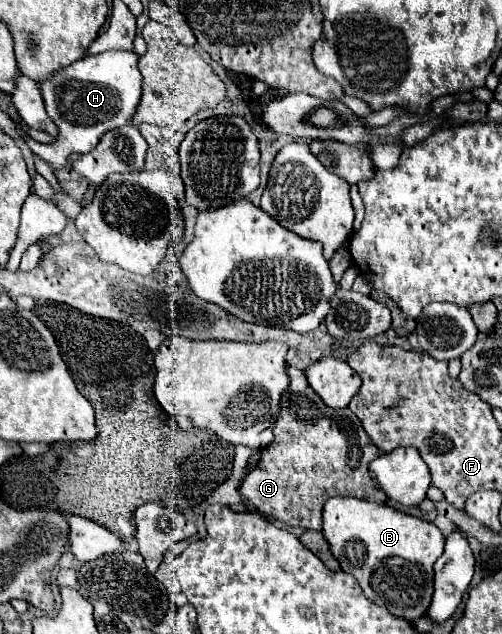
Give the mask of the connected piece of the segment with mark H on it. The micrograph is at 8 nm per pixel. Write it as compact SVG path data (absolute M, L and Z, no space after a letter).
M135 52L87 54L55 74L55 80L43 82L41 94L45 98L47 114L57 122L61 136L51 146L25 140L27 146L47 160L51 168L61 168L71 152L87 154L99 144L105 132L129 124L141 102L141 72L137 68L137 60L139 56Z

